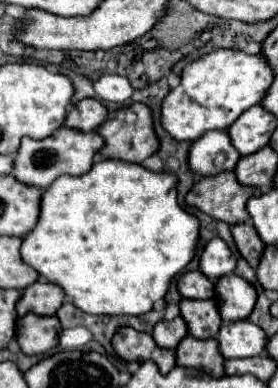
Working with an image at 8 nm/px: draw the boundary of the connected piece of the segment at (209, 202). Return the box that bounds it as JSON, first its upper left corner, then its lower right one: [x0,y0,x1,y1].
[185,172,261,224]

